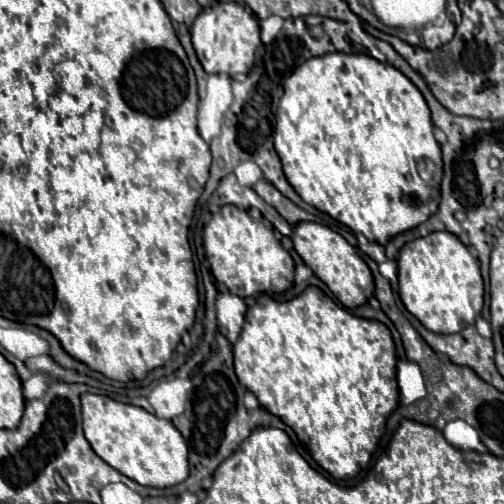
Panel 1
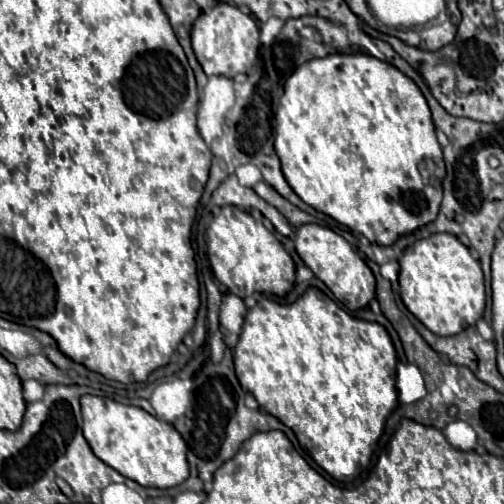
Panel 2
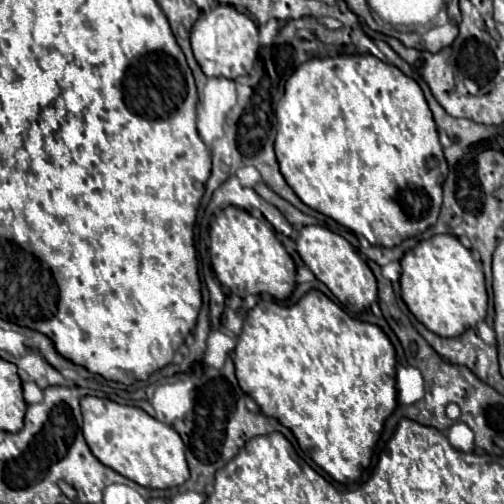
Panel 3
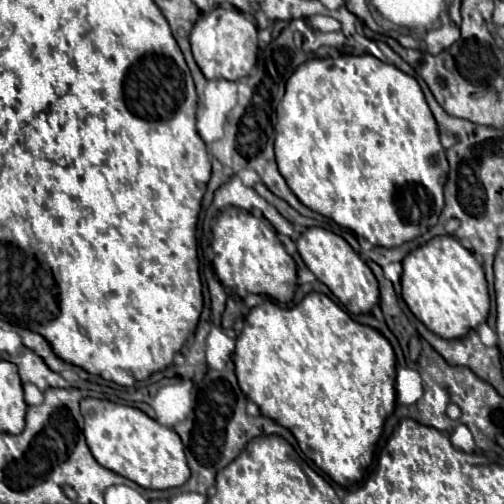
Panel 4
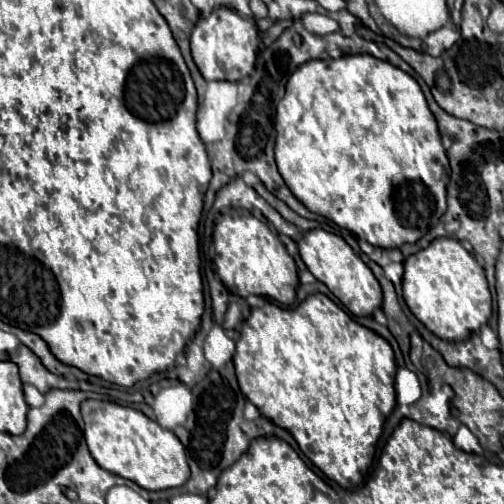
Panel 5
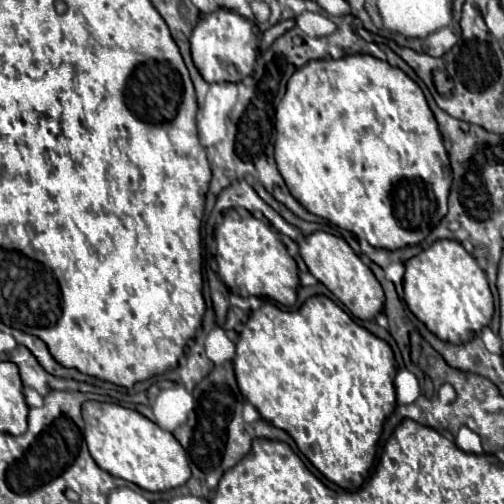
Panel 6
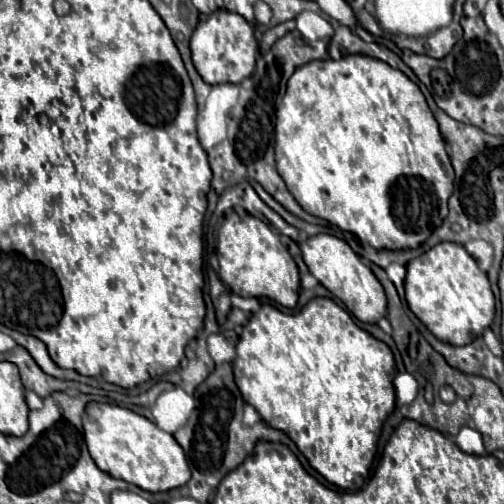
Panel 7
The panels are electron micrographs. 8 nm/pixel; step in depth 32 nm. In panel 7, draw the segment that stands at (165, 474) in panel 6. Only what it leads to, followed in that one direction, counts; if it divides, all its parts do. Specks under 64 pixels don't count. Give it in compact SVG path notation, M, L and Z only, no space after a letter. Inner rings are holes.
M88 402L84 408L84 436L88 434L88 450L96 466L106 474L136 484L146 492L166 492L184 486L190 480L186 454L172 434L156 428L148 418L104 402Z

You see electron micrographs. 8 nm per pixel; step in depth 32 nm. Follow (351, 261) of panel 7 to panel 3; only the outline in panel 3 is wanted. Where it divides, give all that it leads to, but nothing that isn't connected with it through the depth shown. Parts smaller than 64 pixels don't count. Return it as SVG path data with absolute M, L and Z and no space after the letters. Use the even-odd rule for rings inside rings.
M302 226L296 238L296 250L304 264L314 272L314 276L324 282L330 292L340 300L340 304L352 312L358 314L366 308L370 308L372 302L376 302L376 278L368 264L358 256L358 252L352 248L348 240L334 234L328 228L322 226Z

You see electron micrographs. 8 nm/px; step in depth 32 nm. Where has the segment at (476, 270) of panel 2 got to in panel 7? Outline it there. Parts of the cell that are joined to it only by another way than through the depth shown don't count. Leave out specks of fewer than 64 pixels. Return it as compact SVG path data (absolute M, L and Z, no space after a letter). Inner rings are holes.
M440 242L406 264L406 302L426 328L448 344L470 344L494 320L496 304L486 272L456 242Z

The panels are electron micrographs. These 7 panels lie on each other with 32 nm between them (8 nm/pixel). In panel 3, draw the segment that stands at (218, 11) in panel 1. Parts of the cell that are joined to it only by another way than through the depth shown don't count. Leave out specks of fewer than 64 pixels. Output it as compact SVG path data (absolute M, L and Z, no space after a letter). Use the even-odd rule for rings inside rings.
M218 4L216 8L212 8L208 14L202 14L196 24L192 26L192 34L190 34L190 42L192 42L192 50L196 56L196 62L202 66L202 72L212 78L212 76L224 76L224 78L238 78L250 72L250 68L256 62L258 56L258 24L246 16L244 12L240 12L234 6L224 6Z

